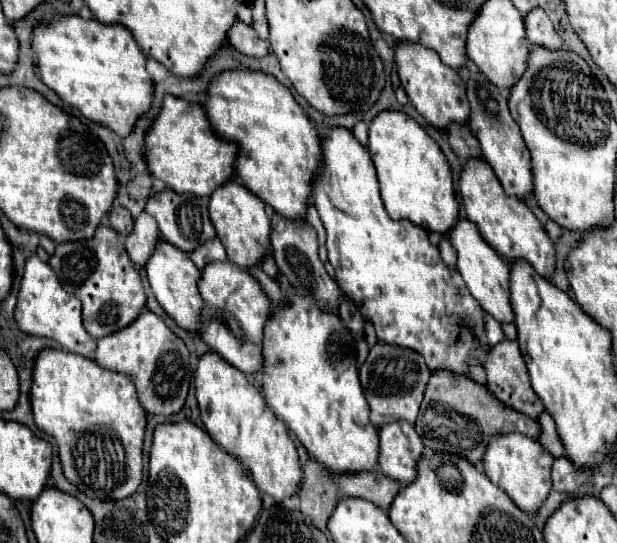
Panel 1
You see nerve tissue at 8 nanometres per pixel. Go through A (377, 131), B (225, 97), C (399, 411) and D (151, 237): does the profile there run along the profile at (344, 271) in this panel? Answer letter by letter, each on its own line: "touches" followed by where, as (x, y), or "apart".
A: touches (382, 199)
B: touches (321, 168)
C: touches (409, 349)
D: apart

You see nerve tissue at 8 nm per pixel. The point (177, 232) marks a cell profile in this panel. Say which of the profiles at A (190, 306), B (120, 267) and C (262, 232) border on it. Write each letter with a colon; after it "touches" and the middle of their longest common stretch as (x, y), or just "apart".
A: touches (175, 246)
B: apart
C: touches (210, 217)

